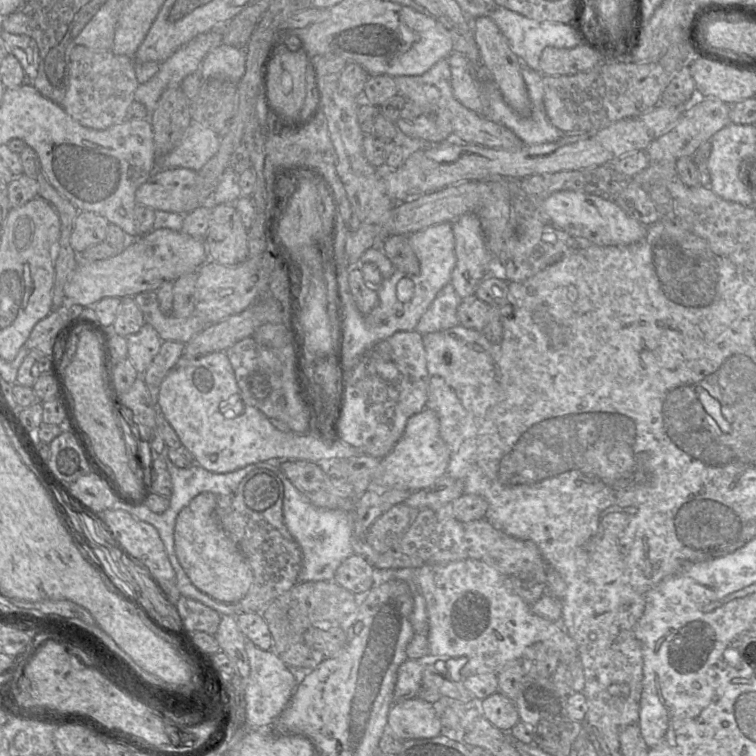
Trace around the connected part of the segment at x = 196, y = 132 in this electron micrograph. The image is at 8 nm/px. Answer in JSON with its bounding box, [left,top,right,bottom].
[157,120,220,172]

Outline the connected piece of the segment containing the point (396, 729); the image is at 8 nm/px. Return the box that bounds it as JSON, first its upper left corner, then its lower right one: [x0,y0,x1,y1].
[387,697,443,740]

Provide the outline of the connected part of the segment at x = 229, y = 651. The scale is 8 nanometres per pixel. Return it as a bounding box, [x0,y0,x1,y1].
[214,615,250,678]

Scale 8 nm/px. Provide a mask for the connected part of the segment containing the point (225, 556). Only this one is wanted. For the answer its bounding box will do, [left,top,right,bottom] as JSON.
[174,492,253,604]

